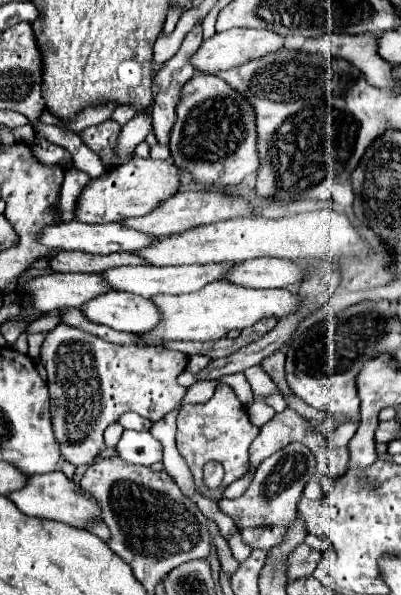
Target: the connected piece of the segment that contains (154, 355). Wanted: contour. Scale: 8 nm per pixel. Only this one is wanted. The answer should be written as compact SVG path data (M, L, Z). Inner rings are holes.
M58 324L42 344L40 354L42 364L46 364L48 372L48 388L50 388L50 402L52 402L52 424L54 434L60 442L62 458L72 462L74 466L92 464L100 452L106 448L104 444L104 430L106 426L120 420L124 412L138 412L144 418L158 422L170 410L174 410L186 388L178 384L178 374L186 368L188 356L182 352L174 352L168 348L148 348L148 346L120 346L110 344L90 332L82 332L68 324Z

